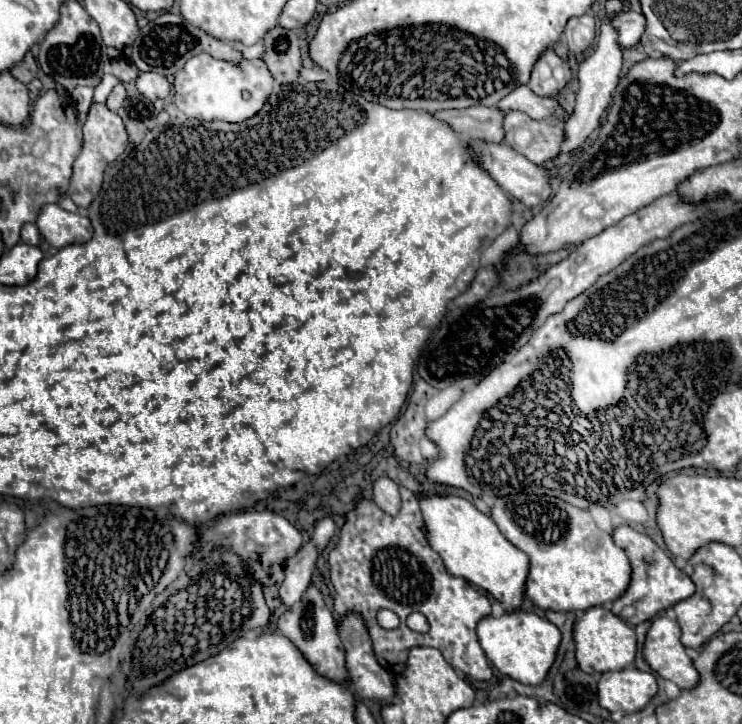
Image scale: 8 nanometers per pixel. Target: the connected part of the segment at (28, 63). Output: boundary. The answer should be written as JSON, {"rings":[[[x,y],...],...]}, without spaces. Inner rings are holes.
{"rings":[[[27,53],[25,59],[23,59],[21,63],[17,63],[17,65],[13,65],[9,71],[11,71],[13,77],[17,77],[21,83],[29,83],[31,79],[37,77],[37,63],[35,63],[33,55]]]}

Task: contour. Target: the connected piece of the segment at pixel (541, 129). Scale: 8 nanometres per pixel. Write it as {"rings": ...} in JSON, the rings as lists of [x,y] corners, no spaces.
{"rings":[[[509,111],[505,113],[503,127],[507,143],[537,165],[555,159],[565,139],[565,121],[557,115],[535,121],[523,111]]]}

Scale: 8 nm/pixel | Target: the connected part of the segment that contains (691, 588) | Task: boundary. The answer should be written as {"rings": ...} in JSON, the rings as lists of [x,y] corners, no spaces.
{"rings":[[[623,525],[623,527],[617,527],[613,531],[613,541],[627,553],[629,561],[631,561],[631,567],[633,567],[633,575],[631,575],[631,585],[629,589],[625,591],[625,595],[621,599],[617,599],[611,607],[613,613],[617,613],[621,617],[621,611],[629,605],[635,609],[635,613],[631,617],[627,617],[625,621],[631,623],[631,625],[637,625],[637,623],[643,623],[643,621],[649,621],[653,619],[659,611],[665,611],[669,607],[673,607],[675,603],[691,597],[695,593],[695,585],[693,581],[683,573],[679,571],[673,561],[669,559],[669,555],[647,535],[635,531],[633,527],[629,525]]]}

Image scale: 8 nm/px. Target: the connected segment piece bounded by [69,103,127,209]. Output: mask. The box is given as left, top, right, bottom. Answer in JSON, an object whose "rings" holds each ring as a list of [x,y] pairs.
{"rings":[[[91,103],[91,109],[87,113],[87,119],[83,123],[83,149],[73,161],[73,173],[71,173],[71,183],[69,183],[69,197],[73,203],[81,209],[87,209],[97,197],[101,183],[103,183],[103,173],[105,167],[115,161],[127,147],[127,129],[123,119],[113,113],[105,103]]]}

